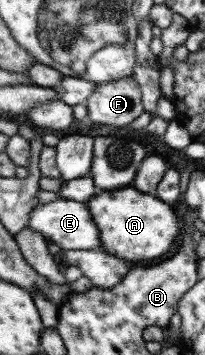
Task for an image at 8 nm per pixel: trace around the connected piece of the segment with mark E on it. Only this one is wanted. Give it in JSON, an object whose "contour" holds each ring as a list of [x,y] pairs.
{"contour":[[[60,199],[48,204],[38,204],[30,212],[30,224],[28,227],[44,235],[46,240],[56,243],[60,248],[67,250],[96,250],[104,251],[104,243],[100,236],[100,227],[98,227],[94,215],[90,211],[88,203],[78,202],[70,199]]]}

